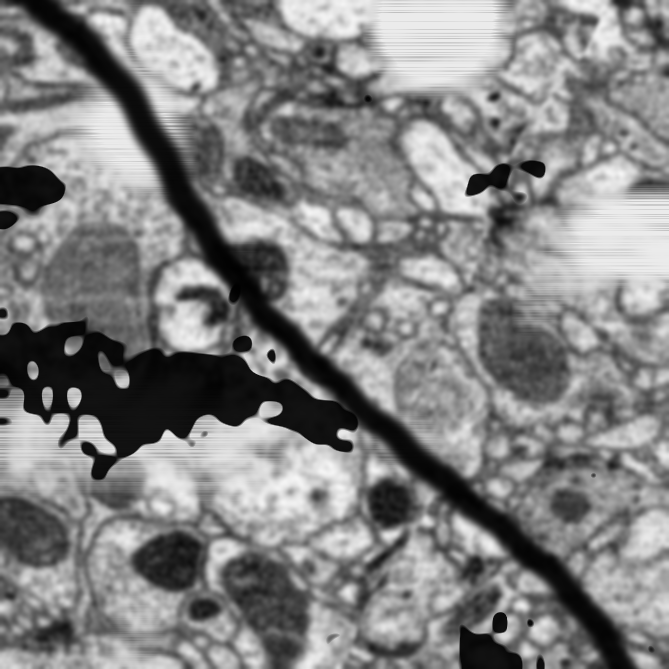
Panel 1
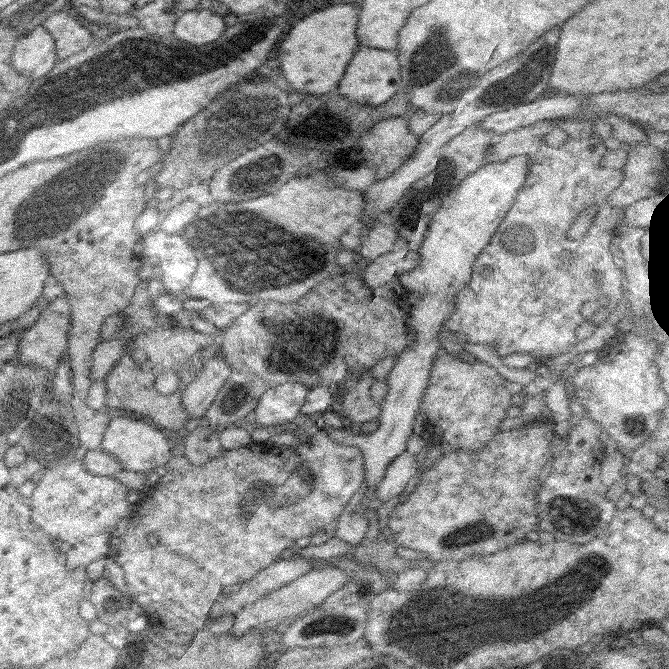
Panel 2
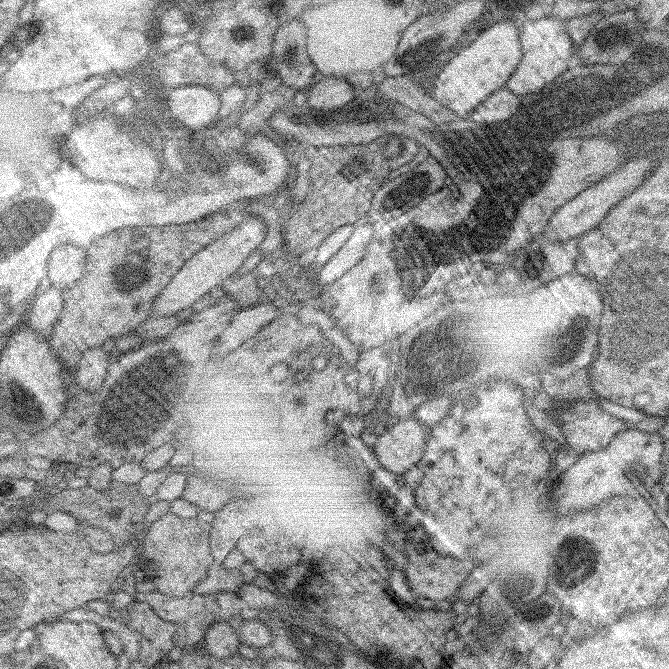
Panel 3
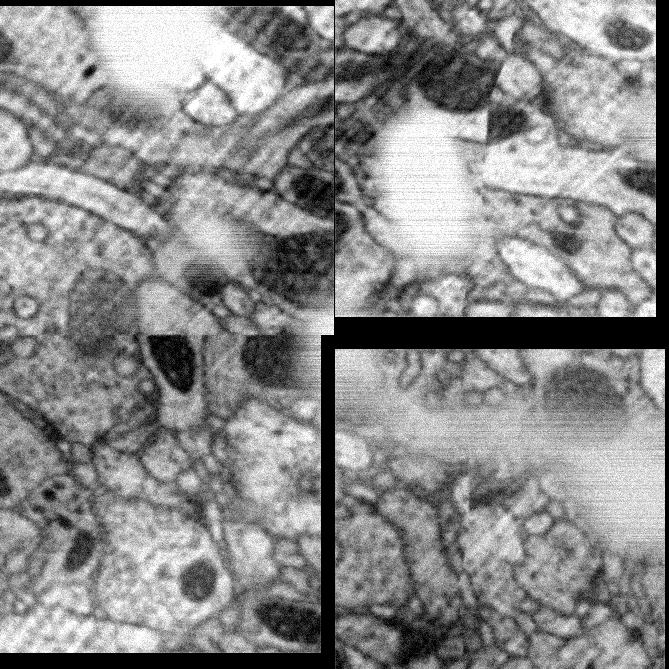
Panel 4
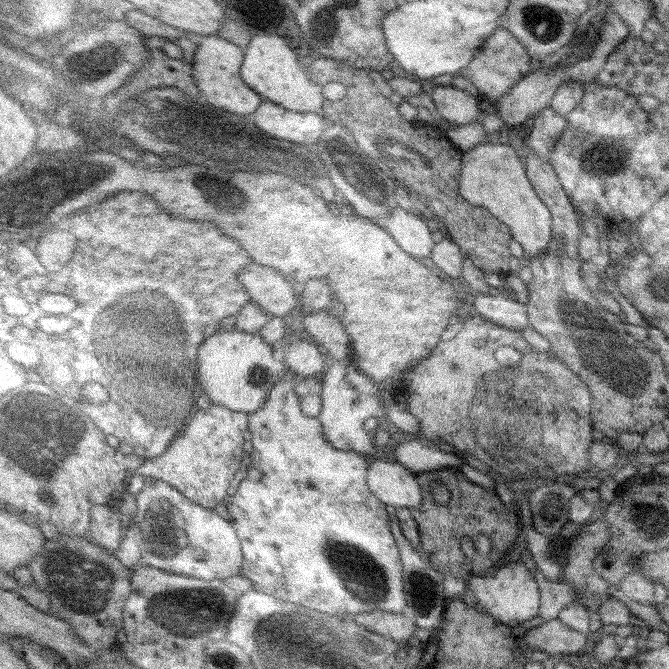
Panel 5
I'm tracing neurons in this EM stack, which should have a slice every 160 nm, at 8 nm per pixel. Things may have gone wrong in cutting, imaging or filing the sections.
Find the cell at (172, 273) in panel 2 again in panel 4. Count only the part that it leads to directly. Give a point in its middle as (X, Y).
(388, 234)

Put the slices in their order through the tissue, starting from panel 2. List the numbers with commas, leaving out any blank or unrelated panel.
2, 4, 3, 1, 5

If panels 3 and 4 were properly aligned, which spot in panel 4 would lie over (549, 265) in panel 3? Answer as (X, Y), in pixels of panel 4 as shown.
(197, 289)

